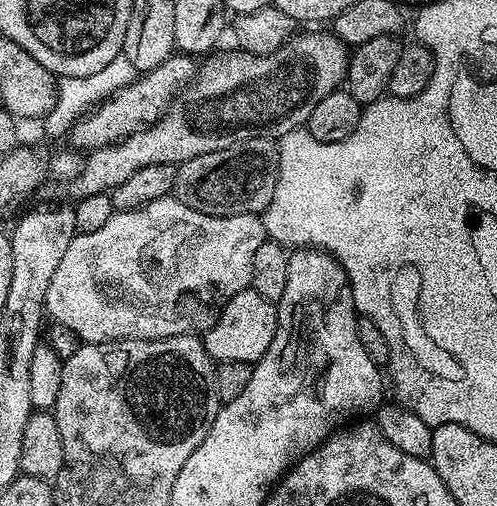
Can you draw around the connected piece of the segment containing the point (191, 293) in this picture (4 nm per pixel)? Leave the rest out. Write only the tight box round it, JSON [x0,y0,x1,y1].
[44,195,265,345]

